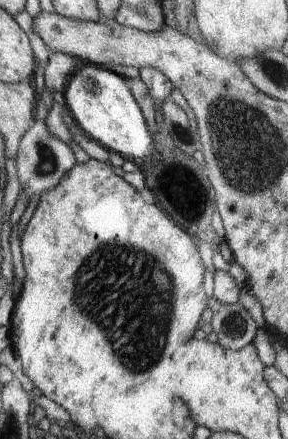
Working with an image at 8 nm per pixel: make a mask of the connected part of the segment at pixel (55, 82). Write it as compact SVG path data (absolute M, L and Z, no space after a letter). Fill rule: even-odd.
M49 52L48 61L41 65L38 76L44 87L47 87L55 97L59 97L63 92L63 87L65 87L67 75L73 73L75 69L75 57L73 55Z

